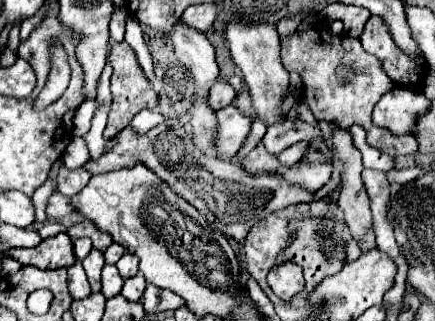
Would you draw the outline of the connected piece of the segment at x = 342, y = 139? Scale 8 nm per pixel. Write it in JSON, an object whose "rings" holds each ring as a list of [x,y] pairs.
{"rings":[[[329,121],[331,129],[333,129],[333,147],[337,149],[337,157],[343,161],[343,189],[341,189],[341,195],[339,195],[339,207],[341,211],[345,213],[345,223],[349,225],[349,231],[353,235],[355,241],[359,241],[359,247],[363,253],[367,253],[367,249],[375,249],[375,233],[373,233],[373,223],[371,223],[371,209],[369,209],[369,197],[363,189],[363,183],[361,183],[361,171],[363,171],[363,163],[361,163],[361,153],[355,149],[353,145],[353,137],[351,137],[351,131],[349,129],[343,129],[341,125],[335,125],[335,121]]]}

